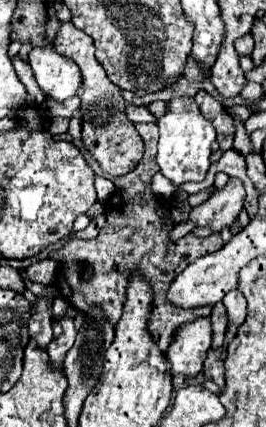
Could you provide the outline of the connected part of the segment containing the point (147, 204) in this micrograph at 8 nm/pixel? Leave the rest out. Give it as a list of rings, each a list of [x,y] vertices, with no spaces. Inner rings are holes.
[[[135,124],[139,136],[145,142],[145,154],[131,174],[125,178],[110,177],[104,173],[98,163],[89,156],[92,156],[84,146],[80,146],[81,152],[84,152],[86,161],[93,169],[96,176],[103,176],[113,181],[115,192],[111,198],[105,202],[105,226],[99,230],[99,236],[93,240],[67,240],[65,246],[53,250],[49,256],[53,256],[59,262],[59,274],[55,276],[55,286],[59,286],[61,298],[65,298],[71,306],[77,310],[85,312],[91,310],[93,306],[99,306],[105,310],[107,320],[111,324],[117,322],[123,310],[125,302],[125,288],[127,288],[127,278],[131,270],[139,268],[141,274],[145,274],[147,282],[151,284],[155,292],[155,302],[153,302],[153,314],[149,322],[149,332],[159,344],[159,348],[165,352],[167,346],[171,344],[171,338],[177,330],[179,324],[187,324],[195,318],[209,316],[211,306],[197,306],[197,308],[179,308],[167,300],[167,290],[171,282],[181,274],[191,262],[195,262],[201,256],[213,254],[223,248],[223,240],[219,234],[211,234],[207,238],[199,238],[195,234],[187,234],[181,240],[173,242],[169,238],[175,222],[171,220],[169,212],[165,212],[167,202],[159,196],[153,194],[151,190],[151,178],[159,172],[159,166],[155,162],[155,150],[157,150],[157,126],[155,124]],[[167,216],[167,220],[163,220]],[[85,264],[93,266],[93,278],[83,280],[83,268]]]

